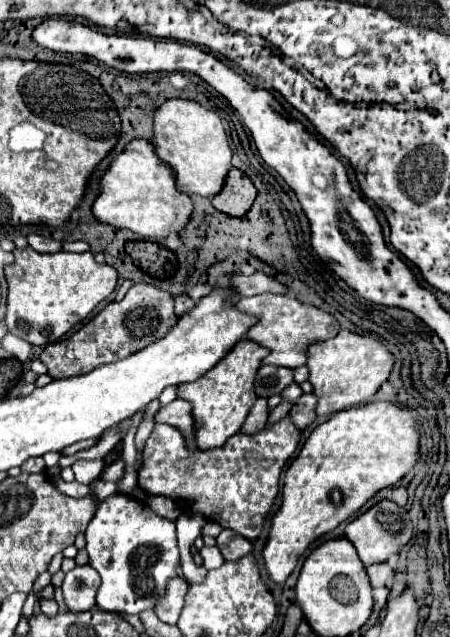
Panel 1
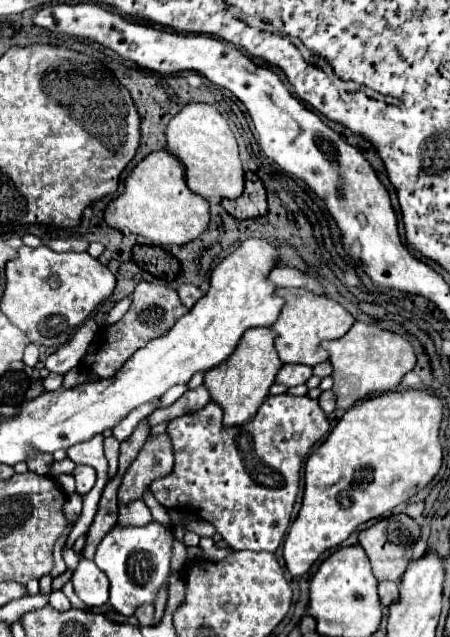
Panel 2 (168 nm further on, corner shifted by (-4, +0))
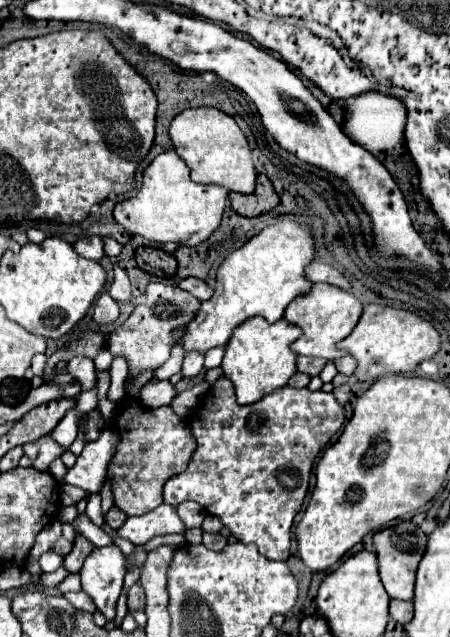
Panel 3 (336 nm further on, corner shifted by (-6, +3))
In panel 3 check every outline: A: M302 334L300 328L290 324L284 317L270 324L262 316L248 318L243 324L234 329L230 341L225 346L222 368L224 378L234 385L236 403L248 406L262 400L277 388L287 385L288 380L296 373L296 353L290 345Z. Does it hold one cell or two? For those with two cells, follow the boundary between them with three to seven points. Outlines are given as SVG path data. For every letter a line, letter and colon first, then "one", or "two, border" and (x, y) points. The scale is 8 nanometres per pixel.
A: one

